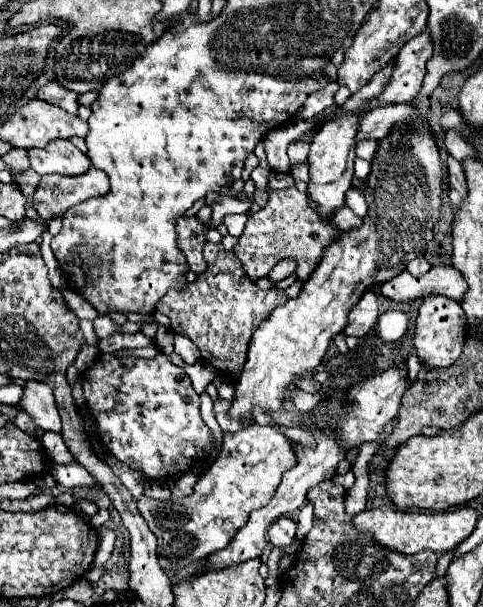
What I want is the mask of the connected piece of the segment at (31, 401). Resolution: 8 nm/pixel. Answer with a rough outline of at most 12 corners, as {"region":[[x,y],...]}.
{"region":[[28,381],[20,405],[44,431],[61,433],[52,389]]}

